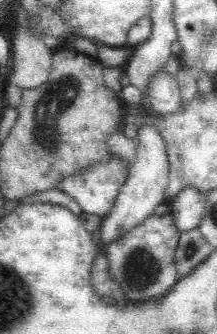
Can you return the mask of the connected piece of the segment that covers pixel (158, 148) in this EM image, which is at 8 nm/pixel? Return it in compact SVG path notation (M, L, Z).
M143 125L137 134L137 141L139 141L136 146L137 153L131 164L129 176L119 187L113 210L107 213L102 220L99 240L101 250L105 250L110 242L116 241L134 226L141 224L150 214L153 214L157 206L166 202L164 195L169 182L170 170L166 143L157 131L157 127L153 127L153 125Z

